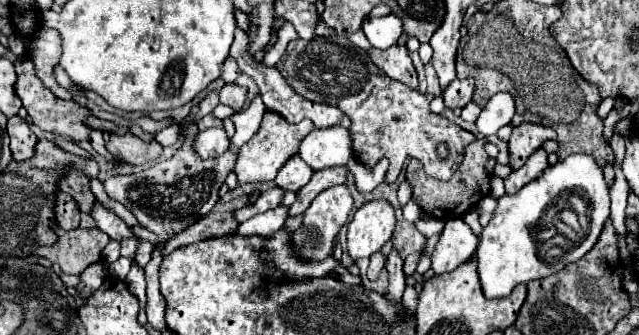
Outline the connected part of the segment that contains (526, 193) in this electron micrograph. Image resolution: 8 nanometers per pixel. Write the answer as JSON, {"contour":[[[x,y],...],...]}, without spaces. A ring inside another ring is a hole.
{"contour":[[[570,155],[566,161],[560,161],[552,167],[546,167],[536,183],[528,183],[516,195],[502,195],[490,223],[480,233],[480,243],[476,249],[478,259],[478,277],[486,299],[502,299],[510,291],[532,279],[544,279],[552,273],[558,273],[568,263],[582,259],[602,233],[604,221],[610,215],[610,191],[606,187],[602,167],[590,155]],[[560,195],[582,195],[590,203],[588,219],[590,229],[586,237],[574,239],[574,231],[564,223],[556,221],[556,235],[550,237],[550,223],[544,221],[546,209],[554,205]]]}

